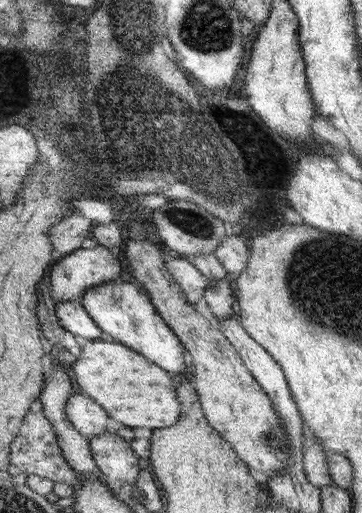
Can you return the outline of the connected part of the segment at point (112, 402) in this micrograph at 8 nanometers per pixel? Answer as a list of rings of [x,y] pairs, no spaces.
[[[88,340],[84,355],[73,364],[75,379],[81,391],[92,395],[114,419],[114,425],[130,428],[145,427],[153,430],[172,427],[182,413],[176,397],[174,379],[158,365],[148,361],[123,343],[109,340]]]

